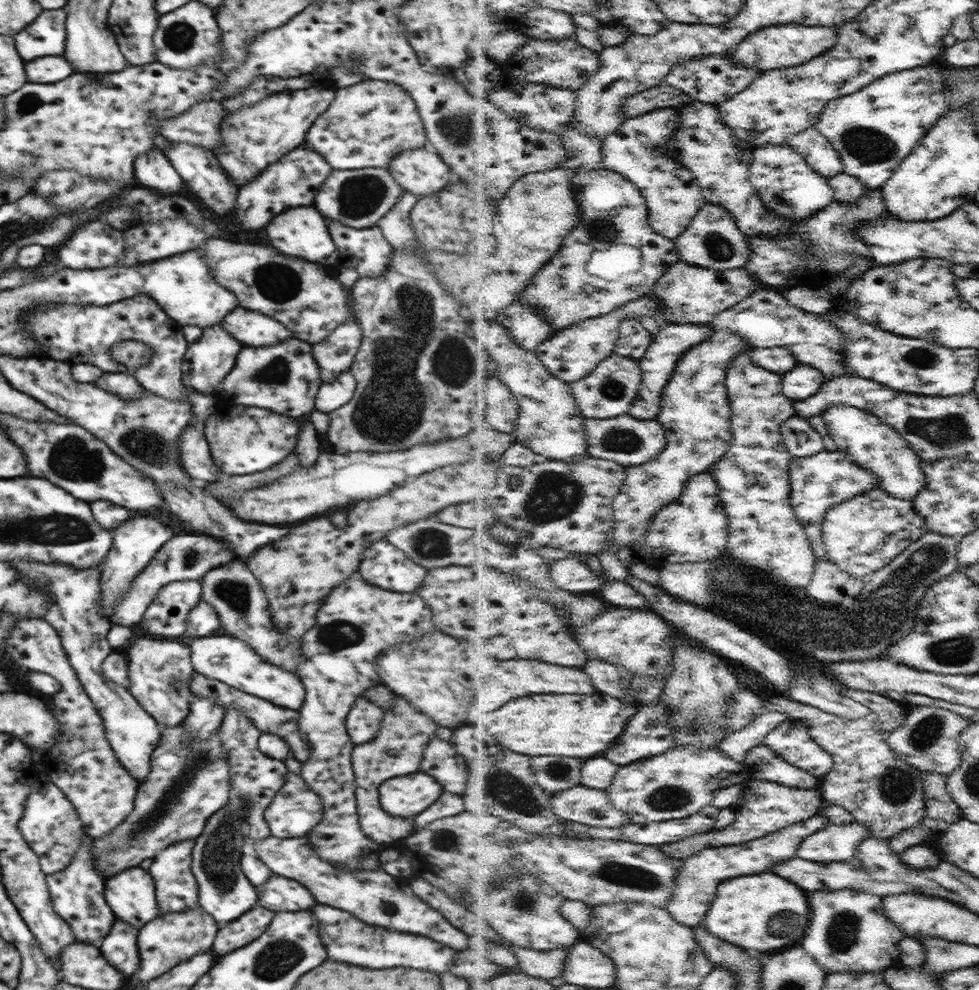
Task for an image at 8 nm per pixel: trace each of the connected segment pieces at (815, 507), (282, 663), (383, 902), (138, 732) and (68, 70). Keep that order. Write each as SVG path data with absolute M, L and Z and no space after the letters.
M823 450L820 454L806 458L793 458L791 462L791 483L794 510L805 526L806 532L813 542L814 550L820 559L831 556L825 543L825 520L831 509L843 502L852 500L860 493L874 490L881 486L881 478L865 466L860 466L847 452L839 450Z
M232 560L209 570L200 580L202 600L211 604L219 616L222 634L243 640L268 664L279 666L288 672L296 672L303 660L301 640L289 639L271 619L269 600L259 581L248 570L246 563Z
M269 837L254 843L257 857L274 874L300 882L312 892L318 903L350 912L366 924L422 934L458 951L470 948L469 935L452 926L434 907L424 906L424 902L420 902L418 896L410 892L411 888L402 884L398 878L386 872L342 872L332 868L328 862L322 862L314 848L310 848L312 845L306 842L306 838Z
M10 561L12 568L20 572L21 581L33 588L44 586L52 594L52 604L45 610L44 620L54 626L62 640L62 648L68 654L68 660L76 671L76 676L94 703L98 715L104 721L106 739L115 752L116 758L124 769L138 782L145 781L151 774L151 756L158 747L161 738L161 728L140 707L140 703L123 686L108 680L102 672L104 659L112 652L107 641L108 631L113 623L103 618L101 607L100 576L103 562L100 566L89 569L72 568L72 566L50 566L50 563Z
M46 56L32 62L26 62L26 74L28 82L60 82L68 78L74 69L63 56Z

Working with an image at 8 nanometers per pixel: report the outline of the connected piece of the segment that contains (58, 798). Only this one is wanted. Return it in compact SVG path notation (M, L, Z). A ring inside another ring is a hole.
M38 784L34 790L30 791L28 798L25 802L25 807L22 813L22 818L18 822L18 828L24 837L24 841L28 847L34 851L39 858L39 863L42 872L45 875L51 875L70 864L73 859L74 853L80 848L82 838L84 838L85 830L80 822L74 805L70 799L54 784Z

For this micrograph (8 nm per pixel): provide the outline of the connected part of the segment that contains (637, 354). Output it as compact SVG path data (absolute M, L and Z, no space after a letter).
M631 318L623 322L621 340L617 344L617 353L638 360L643 359L652 346L655 334L648 330L641 319Z

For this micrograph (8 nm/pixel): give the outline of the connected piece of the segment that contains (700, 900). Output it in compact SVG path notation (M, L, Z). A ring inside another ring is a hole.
M826 806L810 820L798 823L779 830L778 833L772 833L763 839L754 839L752 842L734 845L722 846L722 848L710 848L704 850L702 854L694 854L692 858L682 861L683 867L677 876L676 894L669 902L667 909L678 919L678 922L694 927L695 929L704 924L714 901L717 899L720 884L728 878L736 876L746 876L746 874L760 874L768 872L774 868L776 862L786 862L792 858L799 857L802 844L805 840L833 824L829 817Z

